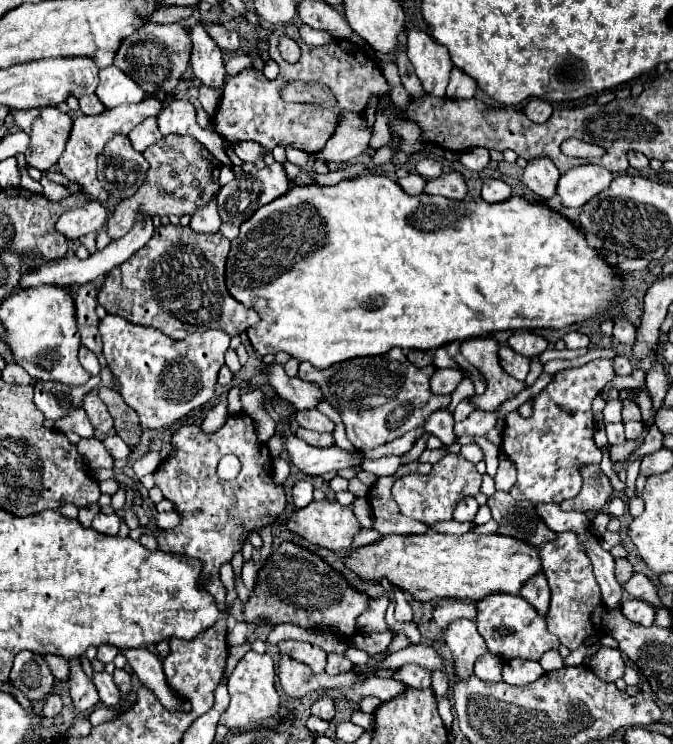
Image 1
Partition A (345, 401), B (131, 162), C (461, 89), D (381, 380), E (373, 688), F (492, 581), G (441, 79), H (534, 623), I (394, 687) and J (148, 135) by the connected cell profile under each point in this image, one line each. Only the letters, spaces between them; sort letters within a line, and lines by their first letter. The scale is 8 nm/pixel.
A D
B
C
E I
F
G
H
J

